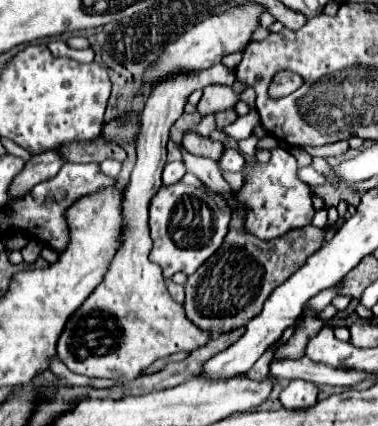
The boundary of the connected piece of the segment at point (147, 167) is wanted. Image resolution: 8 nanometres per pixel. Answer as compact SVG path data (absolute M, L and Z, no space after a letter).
M215 64L215 68L207 68L207 72L201 72L199 76L177 76L175 80L167 80L167 84L159 84L159 88L153 88L151 96L147 98L139 122L141 128L135 138L137 164L133 168L129 186L123 190L121 200L121 246L115 252L99 288L95 288L91 296L71 316L71 320L67 320L65 330L57 340L57 356L71 372L89 378L111 378L117 382L135 380L155 360L171 356L175 352L197 350L209 340L209 334L195 328L195 324L187 320L183 306L169 296L159 266L149 260L153 242L149 238L147 218L149 202L163 186L161 172L167 162L169 128L183 114L183 106L187 104L189 94L209 84L233 86L233 82L233 70L223 64Z

